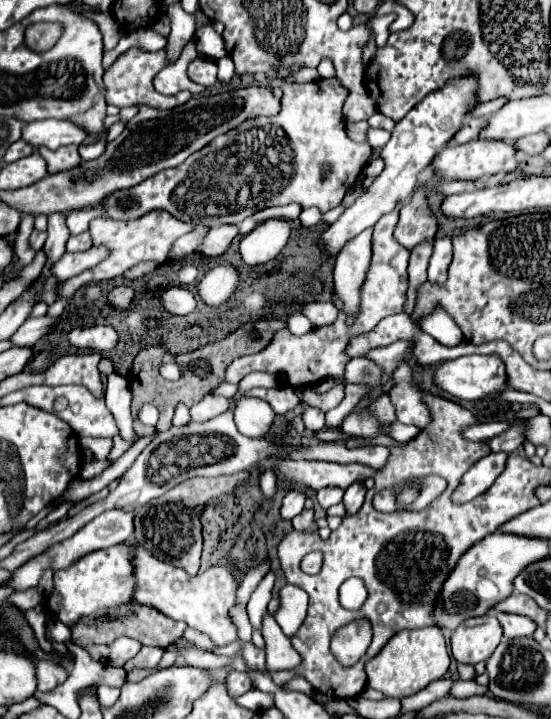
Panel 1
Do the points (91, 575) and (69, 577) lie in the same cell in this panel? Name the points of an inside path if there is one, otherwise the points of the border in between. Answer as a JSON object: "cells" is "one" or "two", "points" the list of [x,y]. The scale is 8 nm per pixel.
{"cells":"one","points":[[71,582]]}

